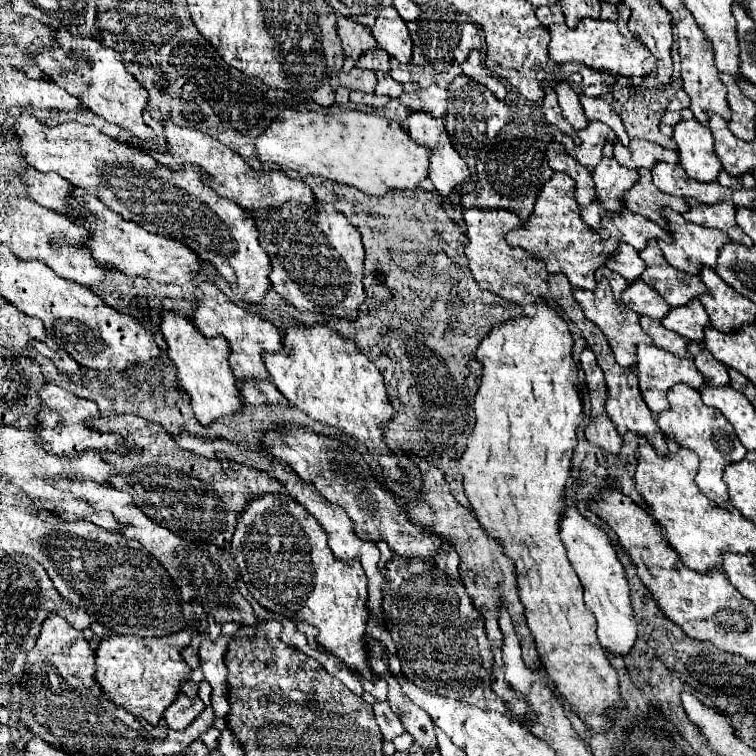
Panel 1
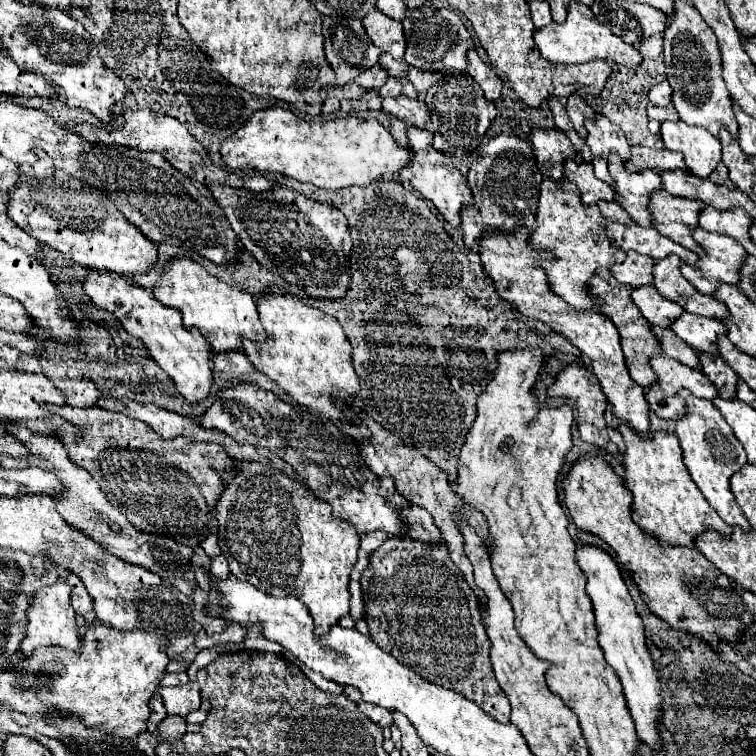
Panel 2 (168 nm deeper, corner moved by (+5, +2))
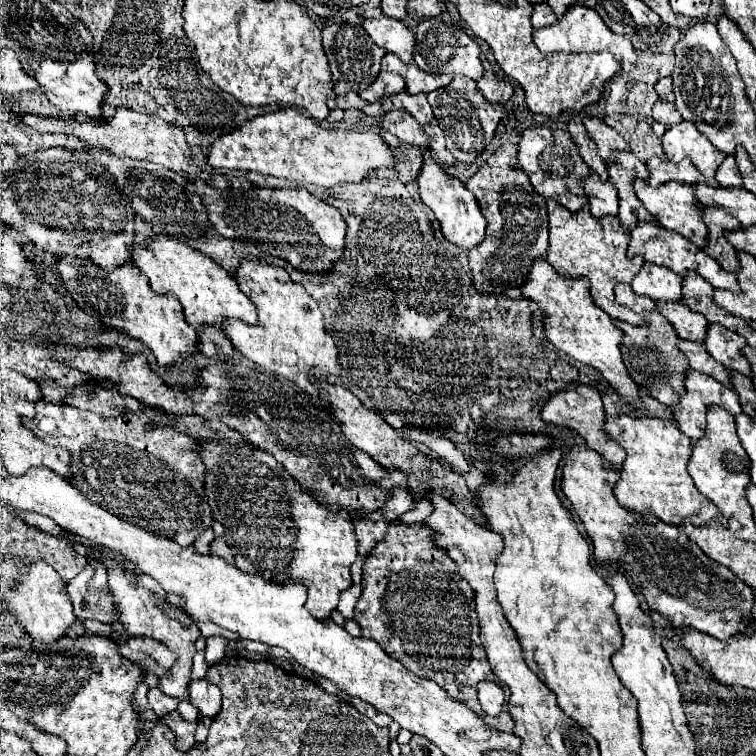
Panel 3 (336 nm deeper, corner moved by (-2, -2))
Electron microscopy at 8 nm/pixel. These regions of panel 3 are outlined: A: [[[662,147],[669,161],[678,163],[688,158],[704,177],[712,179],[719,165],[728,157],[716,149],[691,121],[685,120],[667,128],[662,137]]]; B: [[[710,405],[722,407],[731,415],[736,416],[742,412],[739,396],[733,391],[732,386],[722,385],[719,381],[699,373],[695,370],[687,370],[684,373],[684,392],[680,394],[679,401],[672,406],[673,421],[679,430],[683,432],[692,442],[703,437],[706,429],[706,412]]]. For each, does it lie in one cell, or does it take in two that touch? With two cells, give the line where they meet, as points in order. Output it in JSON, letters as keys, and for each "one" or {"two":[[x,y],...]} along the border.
{"A":"one","B":"one"}

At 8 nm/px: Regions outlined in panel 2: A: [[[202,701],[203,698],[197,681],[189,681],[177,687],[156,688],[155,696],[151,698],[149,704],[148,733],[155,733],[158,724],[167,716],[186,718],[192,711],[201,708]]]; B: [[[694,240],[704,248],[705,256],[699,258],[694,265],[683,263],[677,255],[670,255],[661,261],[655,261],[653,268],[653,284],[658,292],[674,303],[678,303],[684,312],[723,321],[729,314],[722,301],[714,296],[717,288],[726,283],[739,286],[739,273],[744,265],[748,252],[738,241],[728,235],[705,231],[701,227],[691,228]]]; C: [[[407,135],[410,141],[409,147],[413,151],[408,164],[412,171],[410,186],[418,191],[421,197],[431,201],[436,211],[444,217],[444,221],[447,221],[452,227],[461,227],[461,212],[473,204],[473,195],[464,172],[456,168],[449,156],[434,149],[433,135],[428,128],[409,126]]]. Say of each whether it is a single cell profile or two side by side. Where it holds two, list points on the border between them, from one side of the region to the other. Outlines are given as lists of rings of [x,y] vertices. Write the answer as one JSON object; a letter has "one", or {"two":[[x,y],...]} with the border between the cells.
{"A":{"two":[[159,688],[158,692],[168,715]]},"B":{"two":[[683,263],[679,267],[681,274],[699,292],[713,295]]},"C":"one"}

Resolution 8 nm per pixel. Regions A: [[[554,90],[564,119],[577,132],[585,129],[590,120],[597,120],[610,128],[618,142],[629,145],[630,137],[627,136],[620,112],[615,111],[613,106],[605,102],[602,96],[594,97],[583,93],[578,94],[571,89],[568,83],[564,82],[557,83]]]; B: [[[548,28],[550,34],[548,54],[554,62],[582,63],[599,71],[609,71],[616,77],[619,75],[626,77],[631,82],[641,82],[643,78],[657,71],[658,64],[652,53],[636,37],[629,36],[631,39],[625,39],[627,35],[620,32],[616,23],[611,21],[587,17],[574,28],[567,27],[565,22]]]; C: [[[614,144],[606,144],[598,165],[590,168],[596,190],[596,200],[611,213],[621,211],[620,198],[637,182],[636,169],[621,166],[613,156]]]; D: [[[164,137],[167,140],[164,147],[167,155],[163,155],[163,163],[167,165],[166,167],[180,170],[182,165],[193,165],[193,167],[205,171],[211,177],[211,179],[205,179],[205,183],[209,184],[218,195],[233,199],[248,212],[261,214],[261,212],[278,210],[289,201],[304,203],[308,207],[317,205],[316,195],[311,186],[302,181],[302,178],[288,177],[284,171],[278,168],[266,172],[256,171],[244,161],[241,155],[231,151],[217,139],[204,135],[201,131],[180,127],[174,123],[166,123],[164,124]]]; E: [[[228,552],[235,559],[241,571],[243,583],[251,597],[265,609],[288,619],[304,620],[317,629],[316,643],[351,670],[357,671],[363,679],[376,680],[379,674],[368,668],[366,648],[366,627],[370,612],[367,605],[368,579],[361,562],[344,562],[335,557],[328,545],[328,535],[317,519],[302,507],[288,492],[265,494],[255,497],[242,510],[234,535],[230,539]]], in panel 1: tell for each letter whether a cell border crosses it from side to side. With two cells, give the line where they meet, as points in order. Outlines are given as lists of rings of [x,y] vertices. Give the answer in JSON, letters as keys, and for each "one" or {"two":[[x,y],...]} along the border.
{"A":{"two":[[579,94],[579,102],[585,117],[589,120]]},"B":"one","C":"one","D":"one","E":"one"}

